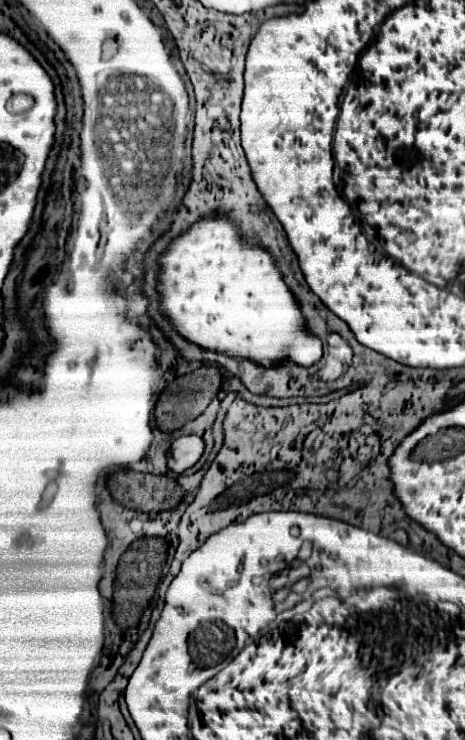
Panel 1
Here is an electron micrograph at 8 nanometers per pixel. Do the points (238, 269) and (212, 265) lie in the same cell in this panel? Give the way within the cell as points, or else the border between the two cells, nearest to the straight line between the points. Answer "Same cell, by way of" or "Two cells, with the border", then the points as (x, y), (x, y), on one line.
Same cell, by way of (226, 270)

